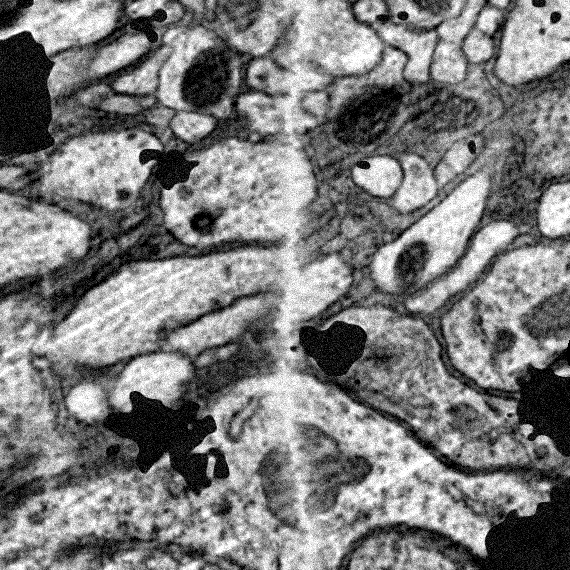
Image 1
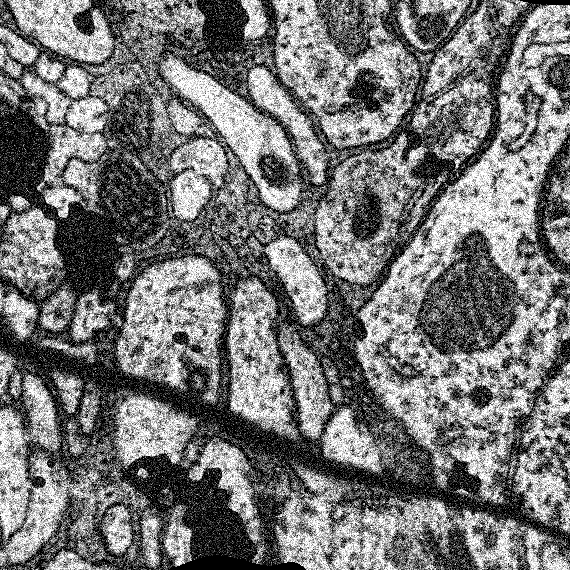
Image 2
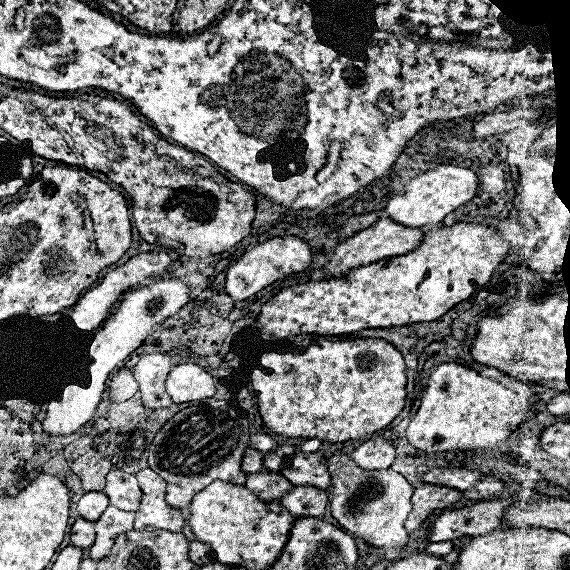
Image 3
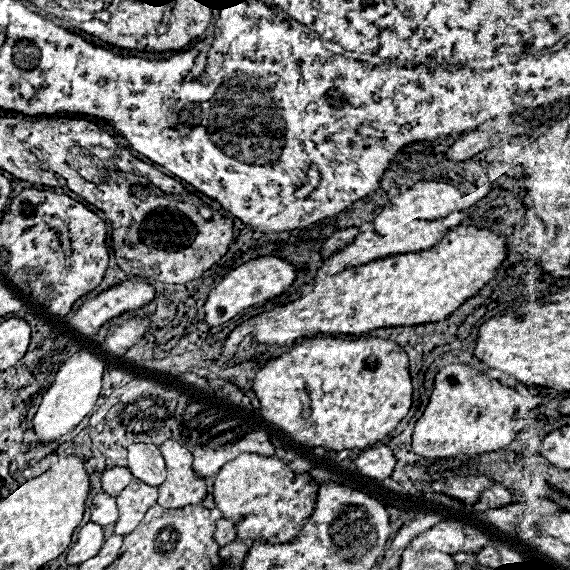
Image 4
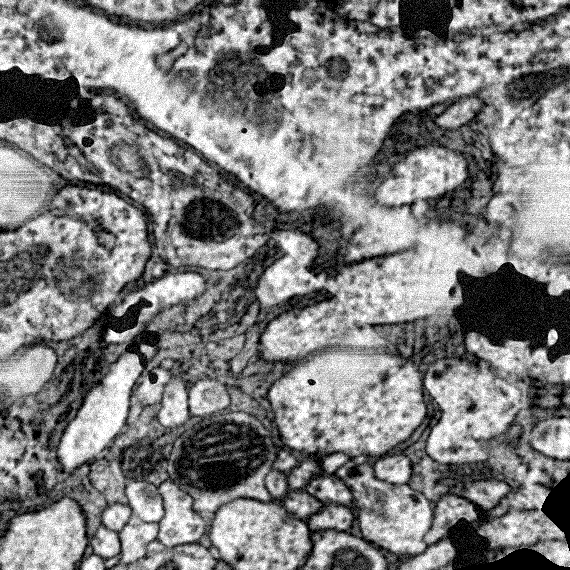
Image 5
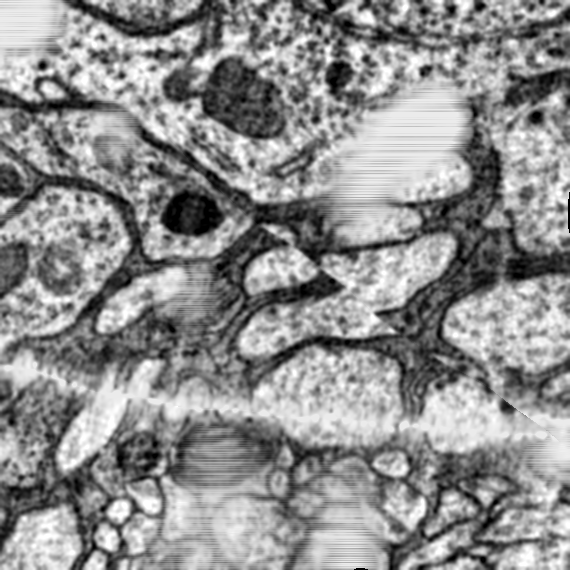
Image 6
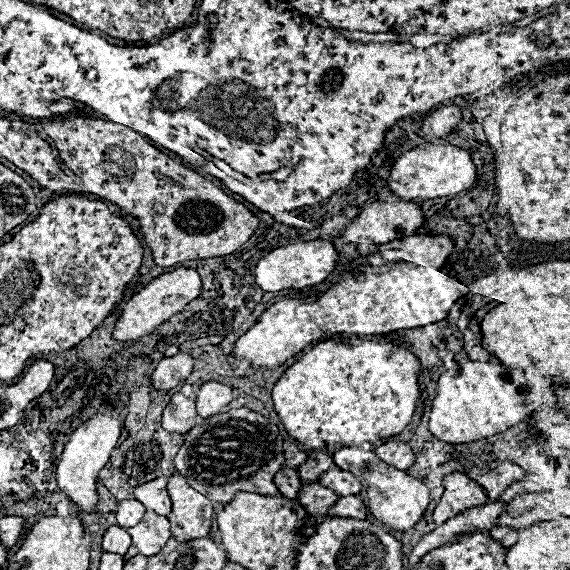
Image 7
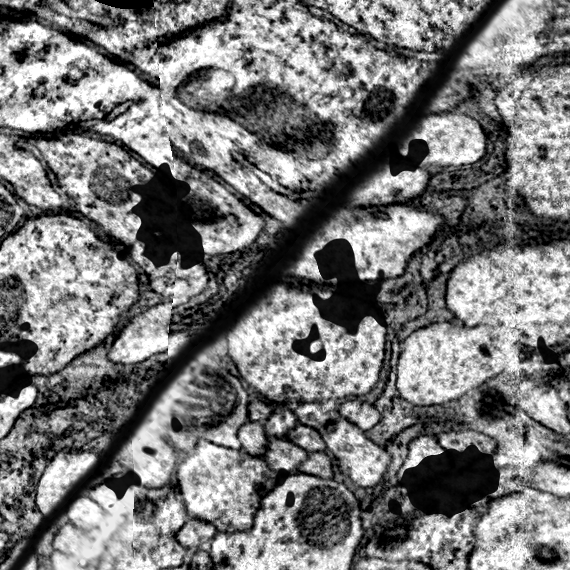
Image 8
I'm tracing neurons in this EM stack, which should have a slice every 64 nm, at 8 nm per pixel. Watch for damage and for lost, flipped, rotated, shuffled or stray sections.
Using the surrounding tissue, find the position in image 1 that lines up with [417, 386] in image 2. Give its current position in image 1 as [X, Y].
[221, 442]

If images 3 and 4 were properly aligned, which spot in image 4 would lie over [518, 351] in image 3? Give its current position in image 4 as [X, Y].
[525, 354]

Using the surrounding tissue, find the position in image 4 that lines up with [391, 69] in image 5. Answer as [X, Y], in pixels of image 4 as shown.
[392, 104]

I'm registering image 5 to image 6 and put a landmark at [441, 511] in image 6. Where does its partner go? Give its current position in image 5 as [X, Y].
[441, 514]

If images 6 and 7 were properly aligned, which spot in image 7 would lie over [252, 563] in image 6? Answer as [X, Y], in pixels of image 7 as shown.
[264, 560]

